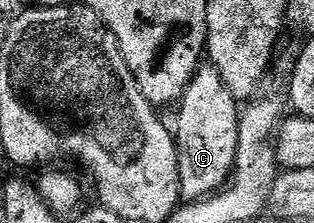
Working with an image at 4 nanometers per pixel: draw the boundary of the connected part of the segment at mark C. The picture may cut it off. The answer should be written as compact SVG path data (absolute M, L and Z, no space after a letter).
M205 63L190 77L176 109L175 140L181 196L186 202L197 202L217 193L226 184L233 168L239 101L223 83L212 64Z

